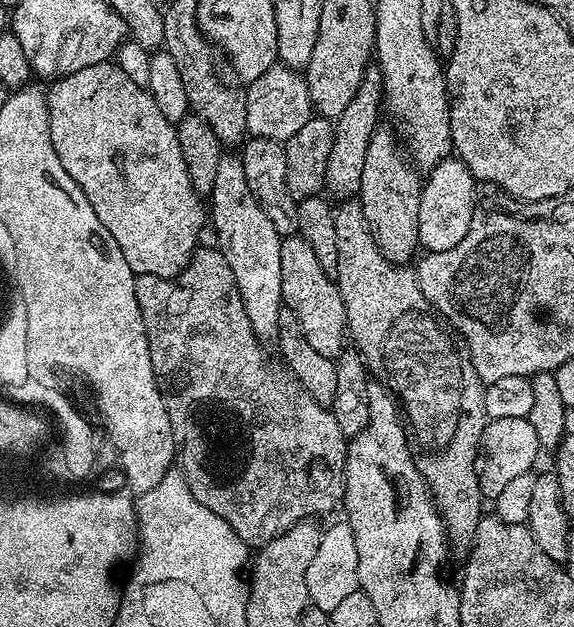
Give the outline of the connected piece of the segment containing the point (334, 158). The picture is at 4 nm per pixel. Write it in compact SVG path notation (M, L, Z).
M372 63L368 65L361 79L361 87L357 87L357 95L353 95L349 107L345 107L345 111L341 111L341 115L334 118L335 138L325 171L325 189L328 194L336 193L339 199L351 199L358 194L361 171L365 171L365 151L369 151L369 139L373 139L373 131L380 128L379 109L381 113L384 105L383 73L378 64Z

